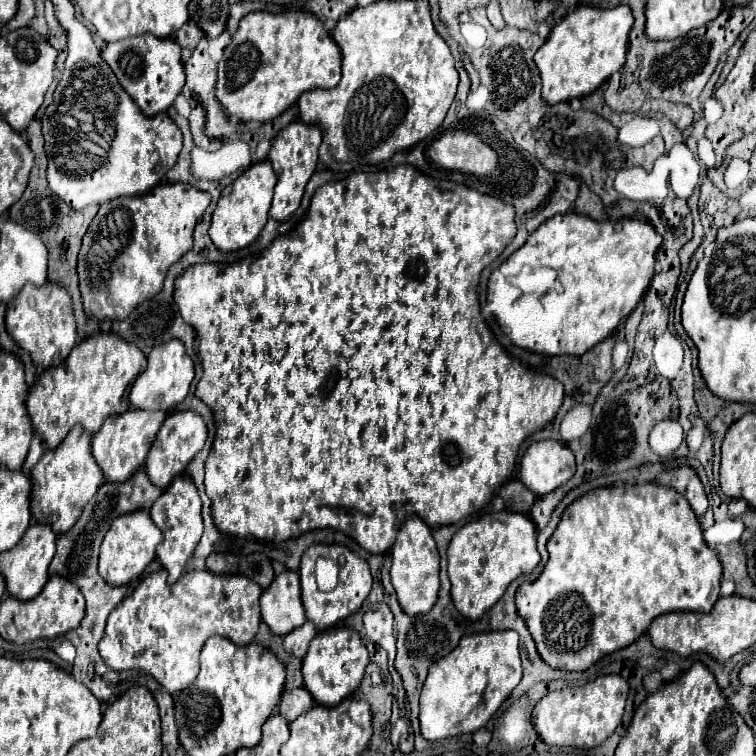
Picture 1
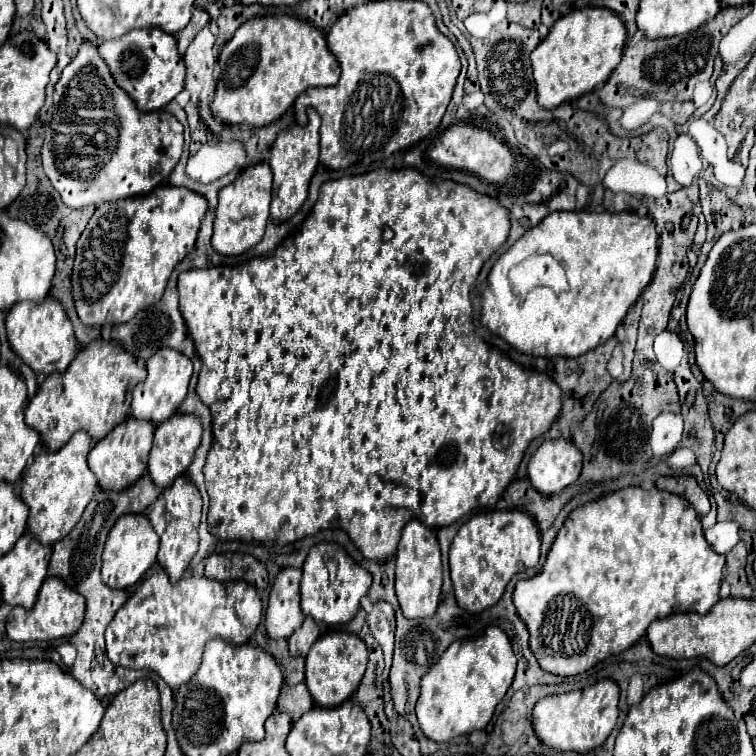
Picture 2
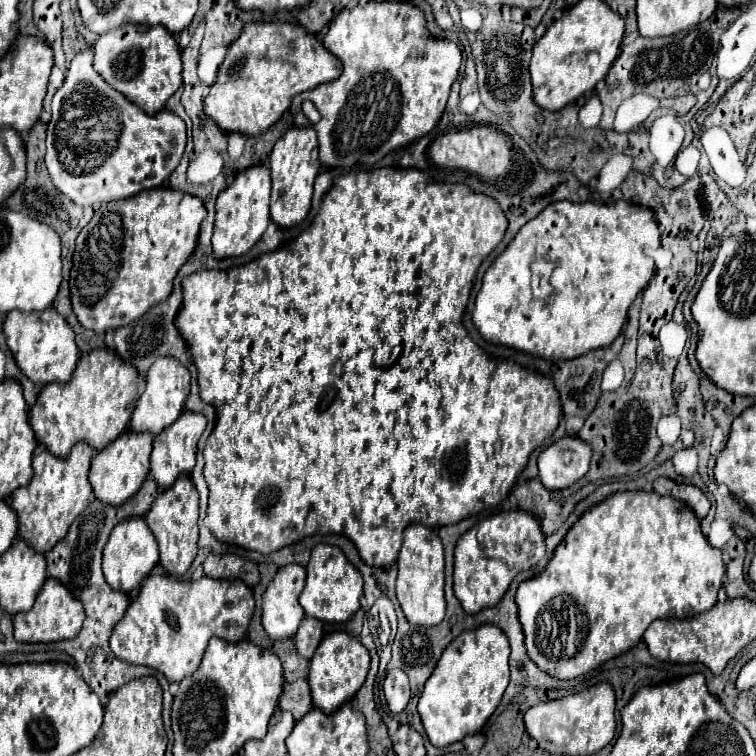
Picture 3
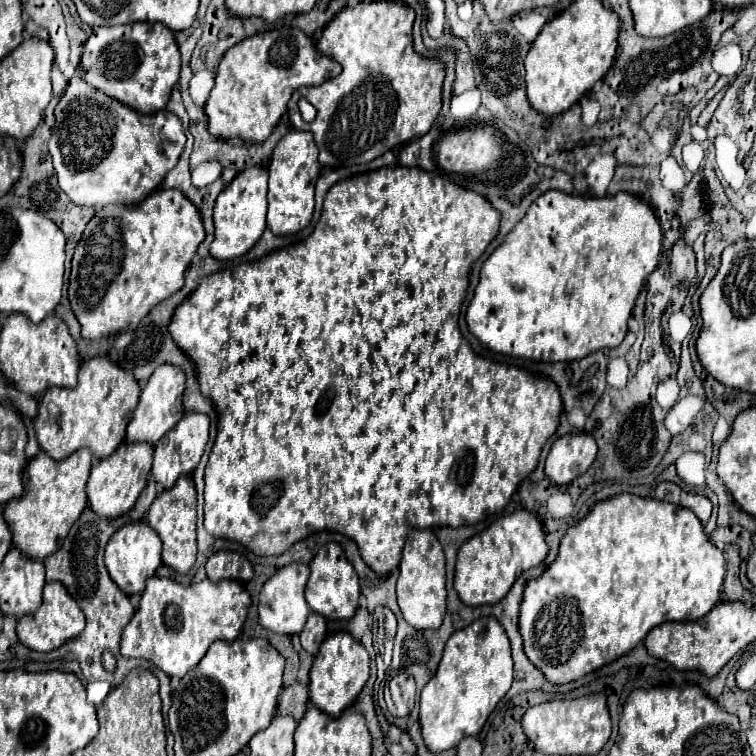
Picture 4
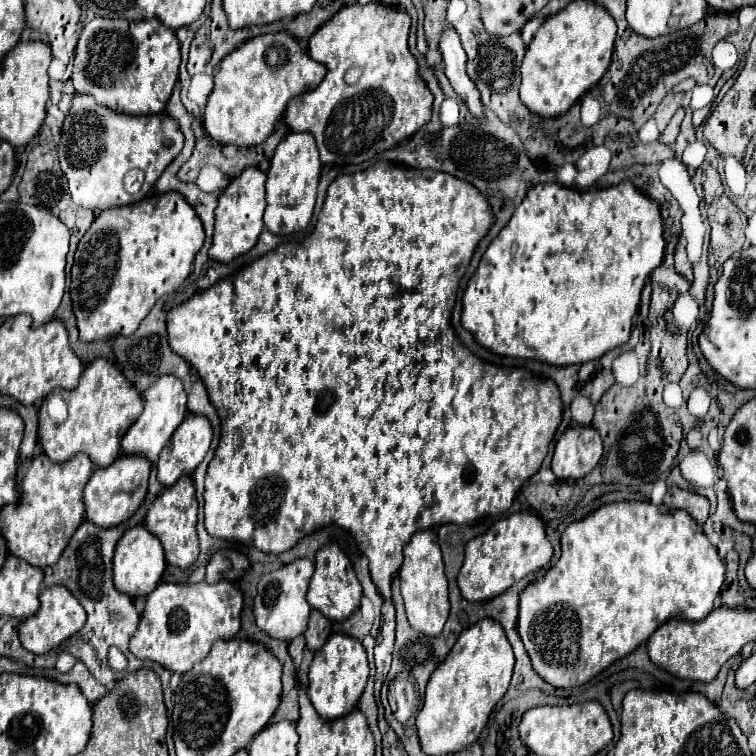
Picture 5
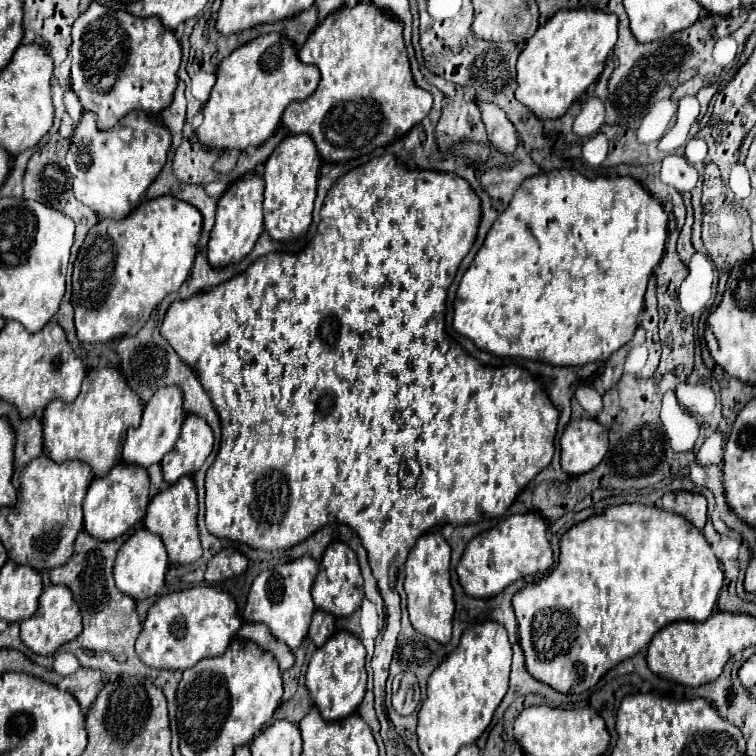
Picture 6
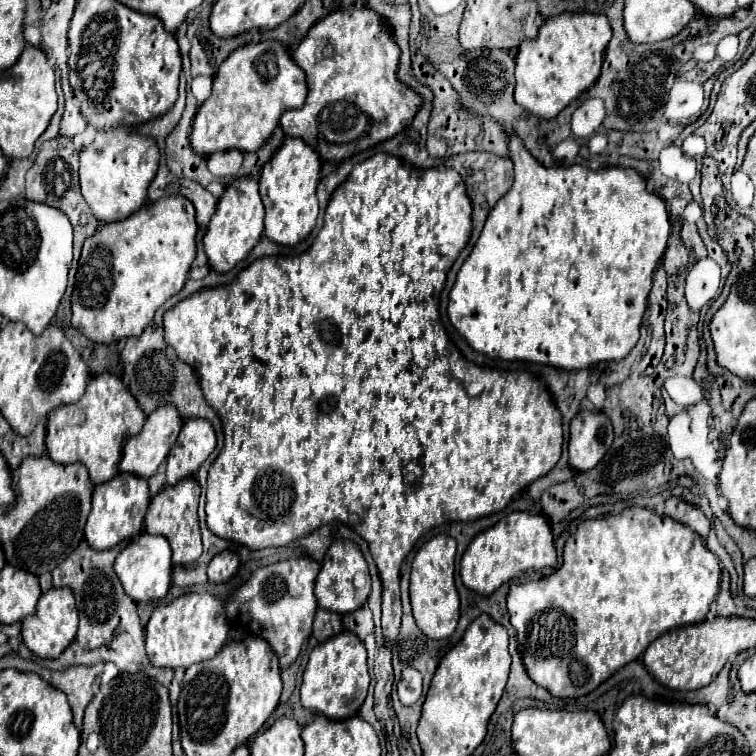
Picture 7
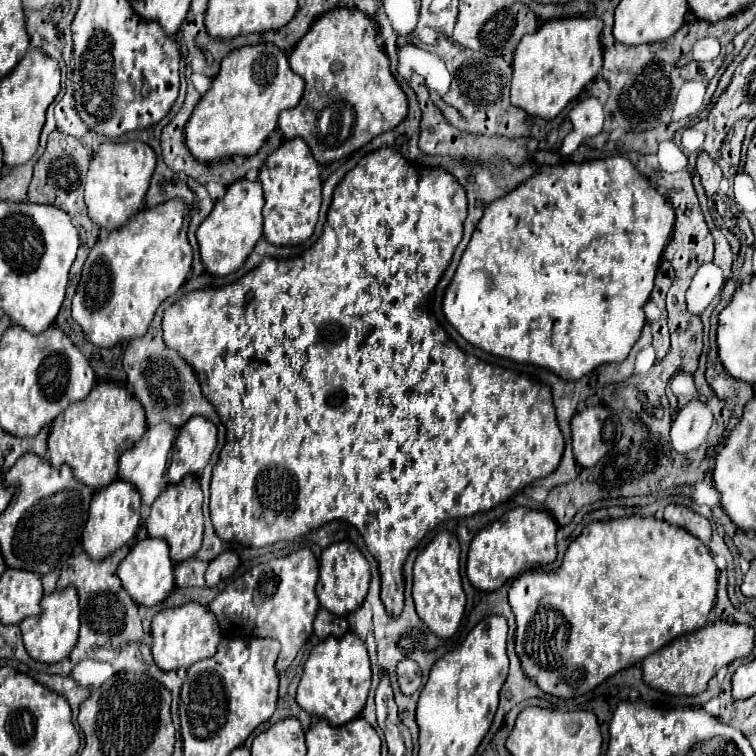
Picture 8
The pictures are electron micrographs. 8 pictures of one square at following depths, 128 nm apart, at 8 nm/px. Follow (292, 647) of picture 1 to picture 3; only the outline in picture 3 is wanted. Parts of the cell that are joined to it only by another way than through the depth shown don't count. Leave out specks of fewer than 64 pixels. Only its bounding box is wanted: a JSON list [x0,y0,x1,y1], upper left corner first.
[294,616,322,660]

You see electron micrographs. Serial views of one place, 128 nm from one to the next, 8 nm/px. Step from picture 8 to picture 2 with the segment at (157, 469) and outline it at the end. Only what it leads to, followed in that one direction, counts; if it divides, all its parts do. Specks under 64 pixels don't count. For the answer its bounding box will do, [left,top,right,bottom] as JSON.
[130,348,192,424]

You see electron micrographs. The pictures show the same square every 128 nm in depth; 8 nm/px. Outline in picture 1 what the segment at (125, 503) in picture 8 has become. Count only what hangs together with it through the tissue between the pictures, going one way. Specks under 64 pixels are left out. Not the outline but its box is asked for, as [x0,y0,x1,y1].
[92,410,166,482]

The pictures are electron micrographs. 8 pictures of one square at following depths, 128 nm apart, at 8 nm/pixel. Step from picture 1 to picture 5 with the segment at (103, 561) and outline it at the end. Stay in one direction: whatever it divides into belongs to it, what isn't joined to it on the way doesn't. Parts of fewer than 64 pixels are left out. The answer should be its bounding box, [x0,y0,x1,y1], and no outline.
[112,526,166,598]

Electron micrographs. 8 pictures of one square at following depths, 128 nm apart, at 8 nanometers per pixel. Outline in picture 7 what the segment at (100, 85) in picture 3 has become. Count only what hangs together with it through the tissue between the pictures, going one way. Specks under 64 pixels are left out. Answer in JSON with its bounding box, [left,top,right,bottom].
[80,128,160,224]

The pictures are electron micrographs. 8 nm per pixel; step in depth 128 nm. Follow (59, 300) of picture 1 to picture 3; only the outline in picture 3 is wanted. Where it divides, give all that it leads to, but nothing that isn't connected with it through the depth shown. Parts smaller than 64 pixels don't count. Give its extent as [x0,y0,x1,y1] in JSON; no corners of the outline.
[4,308,80,386]

